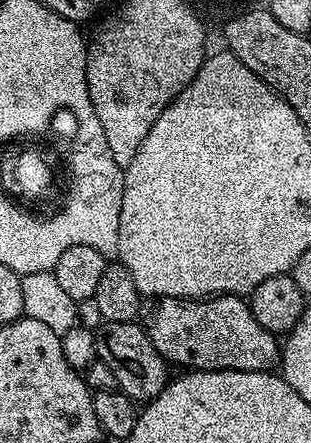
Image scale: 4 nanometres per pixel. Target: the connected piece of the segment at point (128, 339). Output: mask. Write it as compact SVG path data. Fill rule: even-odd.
M103 322L95 332L96 354L98 359L110 367L117 377L119 390L133 401L156 399L170 382L169 364L154 349L150 337L144 332L139 322L106 323ZM141 399L141 400L140 400Z

